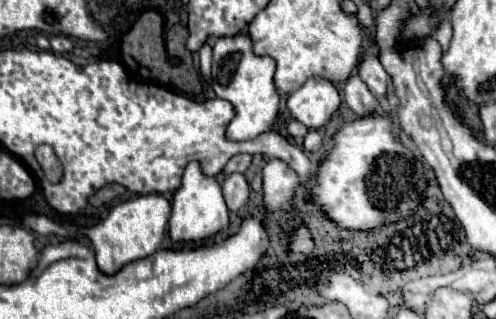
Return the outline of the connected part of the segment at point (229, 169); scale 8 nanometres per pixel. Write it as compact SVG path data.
M235 155L227 161L227 165L223 167L223 175L231 175L231 173L243 173L247 167L251 165L251 155Z

